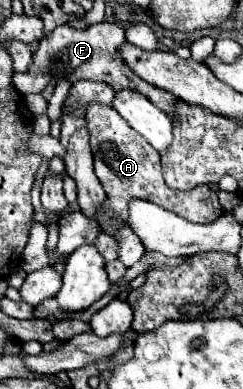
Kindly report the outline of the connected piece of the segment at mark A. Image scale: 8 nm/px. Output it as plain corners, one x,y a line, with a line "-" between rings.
89,104
89,110
85,116
87,116
89,134
91,134
95,174
107,194
107,202
109,202
107,212
109,212
109,216
113,216
113,220
99,222
103,232
109,234
109,232
113,232
113,228
121,228
121,224
127,226
129,210
125,208
125,204
133,198
149,200
153,204
159,204
165,210
179,214
181,218
185,218
189,222
199,222
199,224
213,222
223,214
217,194
211,192
207,184
201,184
189,192
179,192
179,190
169,188
163,180
159,152
145,138
141,138
111,106

